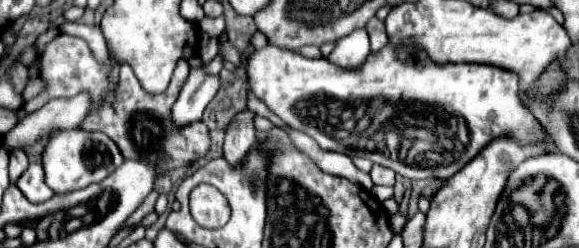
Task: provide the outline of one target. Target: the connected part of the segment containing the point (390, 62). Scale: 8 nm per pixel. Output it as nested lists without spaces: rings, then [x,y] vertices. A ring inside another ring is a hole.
[[[387,44],[379,54],[371,54],[367,62],[361,66],[361,70],[343,70],[335,64],[331,64],[327,58],[313,60],[305,58],[299,52],[283,50],[277,46],[263,46],[259,50],[253,50],[247,56],[245,62],[247,70],[247,86],[249,90],[267,104],[271,112],[275,112],[283,122],[287,122],[291,128],[305,132],[311,136],[323,150],[341,152],[349,158],[361,156],[369,158],[375,164],[393,168],[397,174],[405,178],[439,178],[447,180],[457,170],[461,170],[467,162],[471,162],[491,140],[513,136],[519,144],[531,146],[539,142],[547,142],[547,134],[537,124],[535,116],[521,104],[517,90],[517,76],[513,72],[485,66],[485,64],[445,64],[439,66],[431,62],[425,54],[419,58],[411,58],[407,50],[401,48],[401,54]],[[379,104],[399,104],[401,108],[385,120],[375,120],[375,110]],[[361,114],[365,118],[365,128],[359,130],[357,124],[361,124]],[[401,124],[401,132],[395,128]]]

